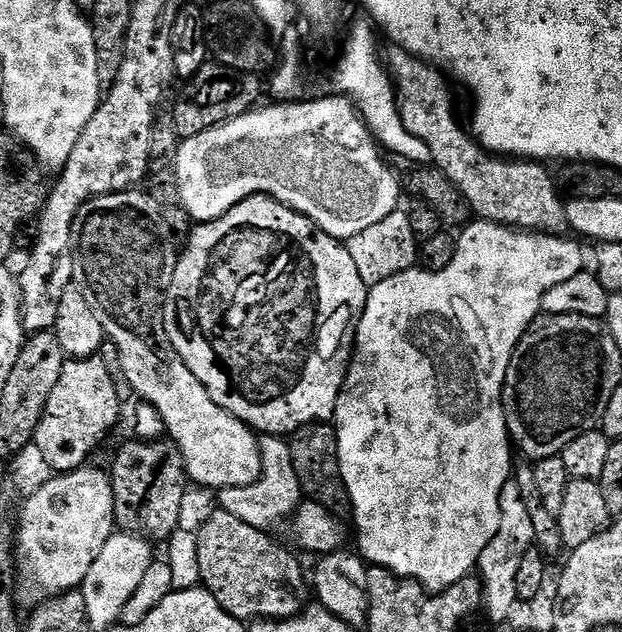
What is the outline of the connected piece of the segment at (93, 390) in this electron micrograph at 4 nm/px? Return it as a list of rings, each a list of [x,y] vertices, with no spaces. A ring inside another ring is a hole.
[[[101,356],[67,360],[52,395],[48,396],[32,442],[40,449],[55,474],[71,473],[73,469],[81,469],[89,462],[86,460],[93,455],[94,448],[109,435],[110,428],[118,421],[118,400],[118,385],[112,383],[112,378],[108,376],[108,367],[104,367]]]

